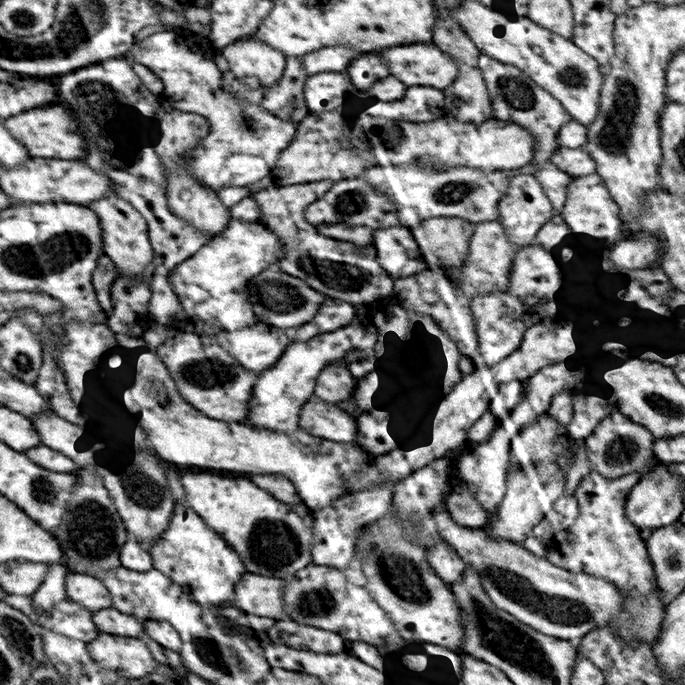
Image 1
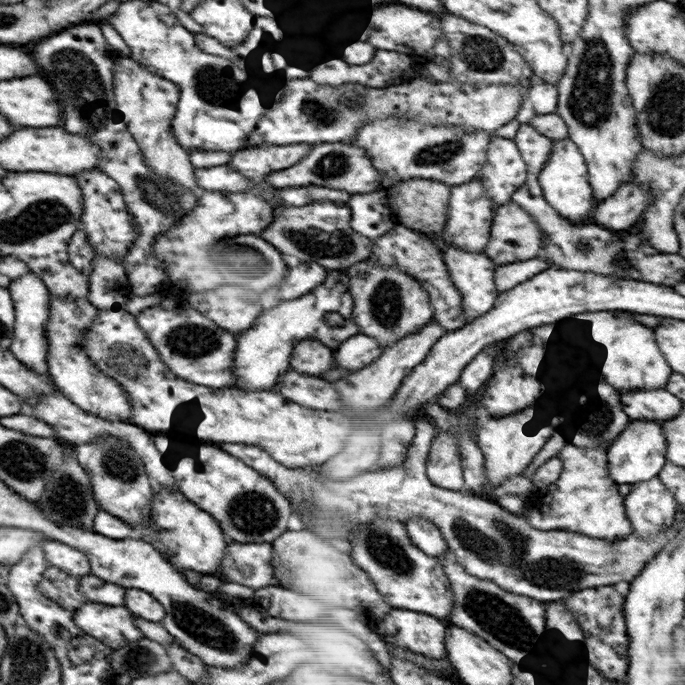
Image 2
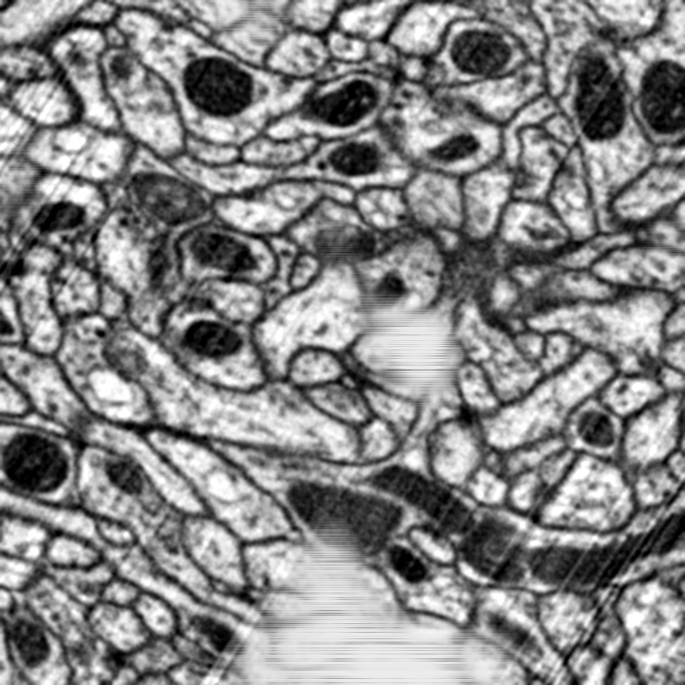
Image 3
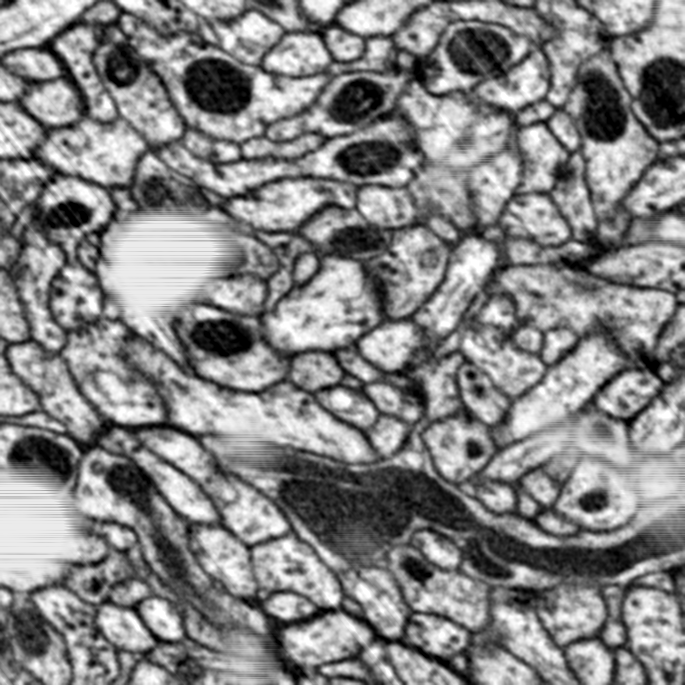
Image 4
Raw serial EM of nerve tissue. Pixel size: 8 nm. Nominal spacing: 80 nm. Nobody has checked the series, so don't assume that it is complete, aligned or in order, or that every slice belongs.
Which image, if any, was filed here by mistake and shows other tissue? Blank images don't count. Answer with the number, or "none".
none

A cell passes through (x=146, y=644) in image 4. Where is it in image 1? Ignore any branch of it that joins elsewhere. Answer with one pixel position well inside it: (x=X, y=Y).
(x=128, y=656)

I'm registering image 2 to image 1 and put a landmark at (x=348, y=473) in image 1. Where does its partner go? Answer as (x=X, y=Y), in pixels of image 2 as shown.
(x=323, y=438)

